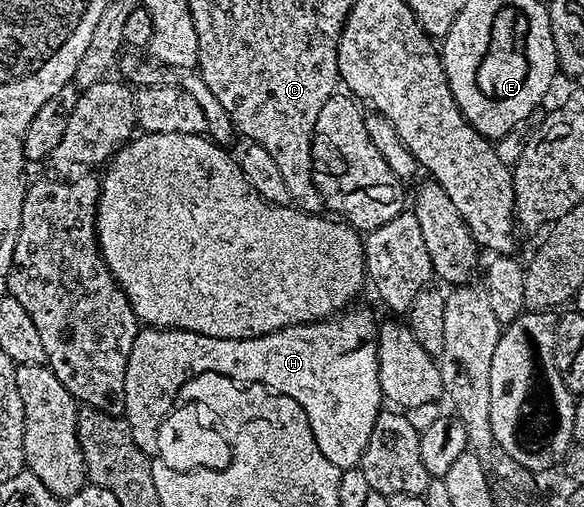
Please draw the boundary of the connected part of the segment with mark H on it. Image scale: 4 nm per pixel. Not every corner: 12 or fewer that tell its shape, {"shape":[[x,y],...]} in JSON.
{"shape":[[352,311],[249,340],[140,330],[123,412],[155,453],[192,376],[294,398],[357,467],[385,399]]}

